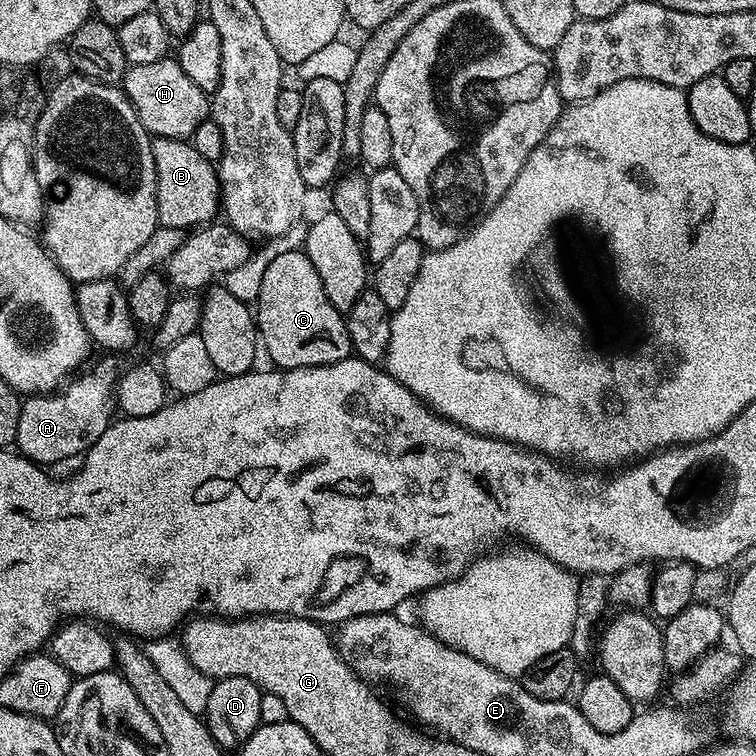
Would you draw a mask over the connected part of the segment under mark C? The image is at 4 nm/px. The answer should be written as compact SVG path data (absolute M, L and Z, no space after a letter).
M293 250L274 258L262 277L261 290L255 293L254 315L263 351L277 369L317 368L349 359L352 343L345 313L336 309L322 290L322 278L303 251Z

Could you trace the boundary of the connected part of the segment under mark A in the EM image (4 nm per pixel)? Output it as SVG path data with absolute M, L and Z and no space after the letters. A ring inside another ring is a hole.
M104 356L93 366L92 372L79 373L60 389L49 394L29 395L21 403L15 443L19 455L33 464L49 466L83 455L105 433L116 414L116 385L120 369L117 357Z

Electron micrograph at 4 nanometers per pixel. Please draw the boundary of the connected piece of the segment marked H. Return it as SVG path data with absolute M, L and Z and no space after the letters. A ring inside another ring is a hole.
M165 58L158 62L145 62L142 66L131 65L124 75L122 87L128 95L128 101L134 106L142 126L153 137L165 136L171 140L188 140L202 122L210 116L210 96L198 86L194 86L192 79L182 70L179 59Z

